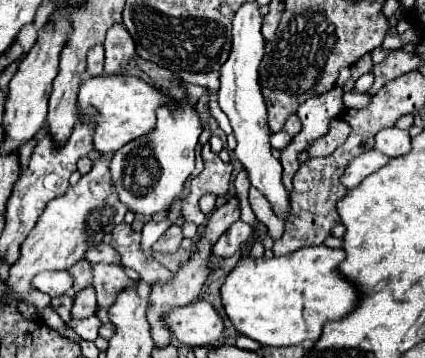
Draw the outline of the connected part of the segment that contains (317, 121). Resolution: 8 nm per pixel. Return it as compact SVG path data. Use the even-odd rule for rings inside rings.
M335 86L332 90L321 96L314 96L306 100L305 104L297 110L297 116L303 124L301 132L291 140L291 144L281 154L283 164L283 184L291 190L291 178L299 168L297 154L305 150L315 138L323 136L329 129L330 121L345 110L342 102L343 90Z

